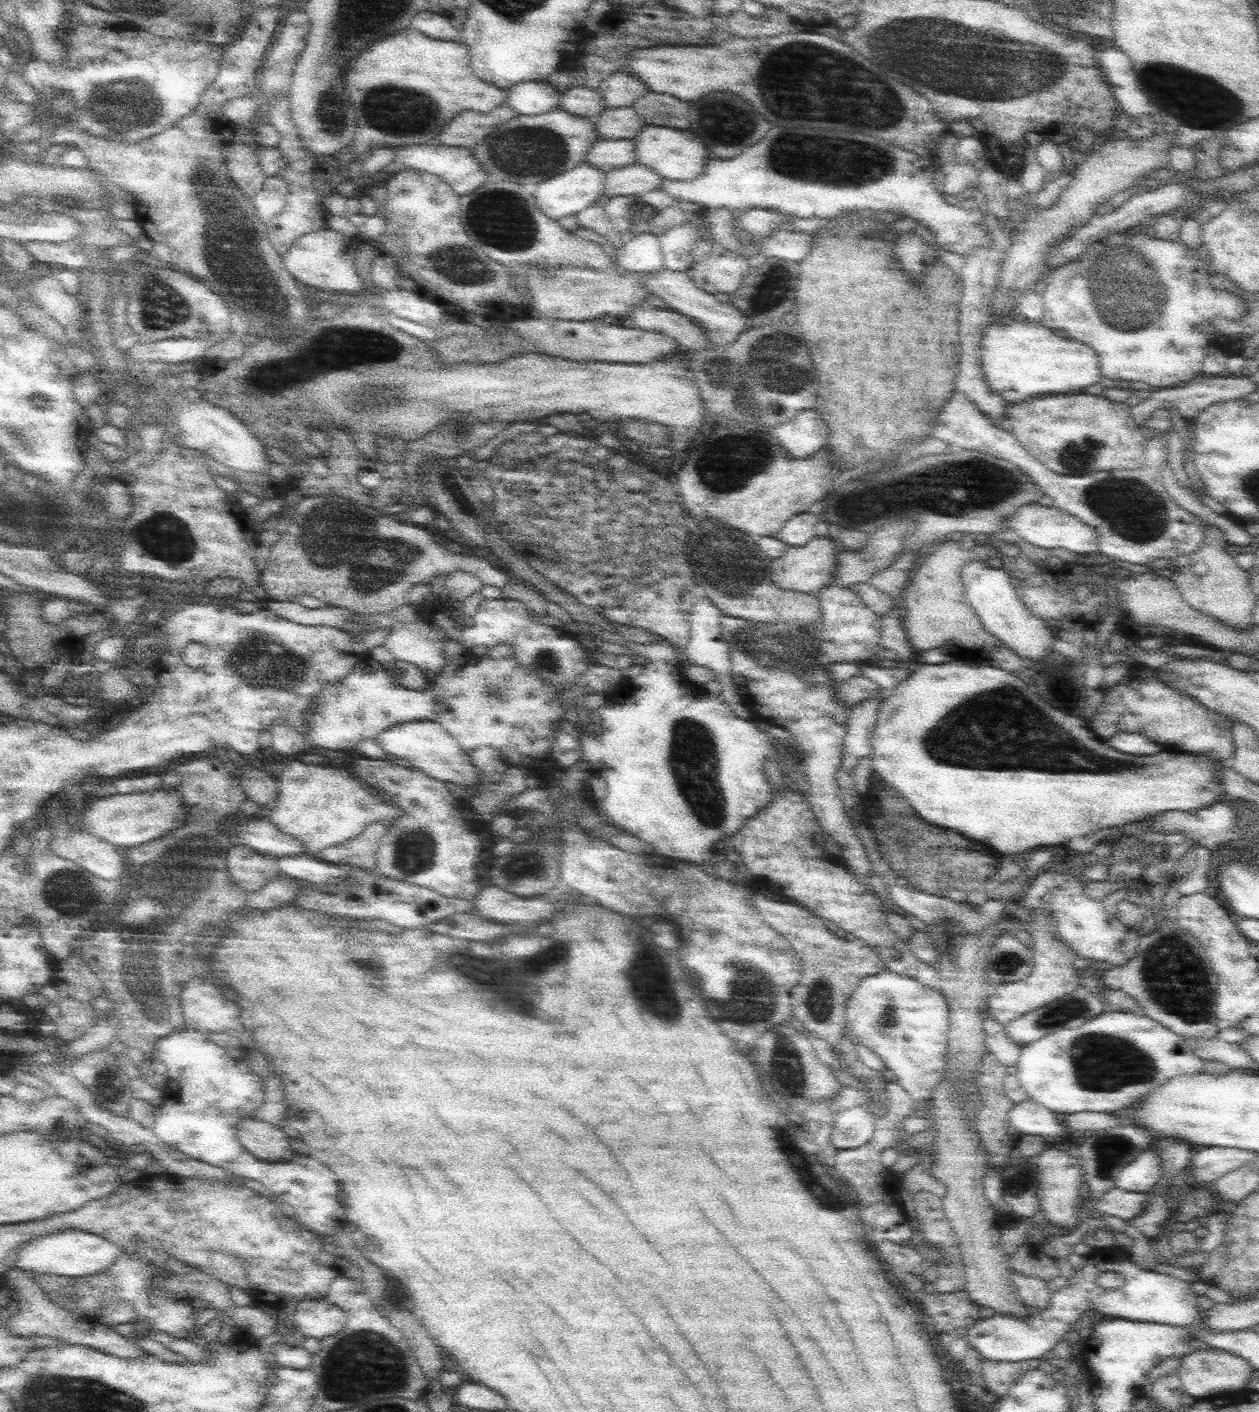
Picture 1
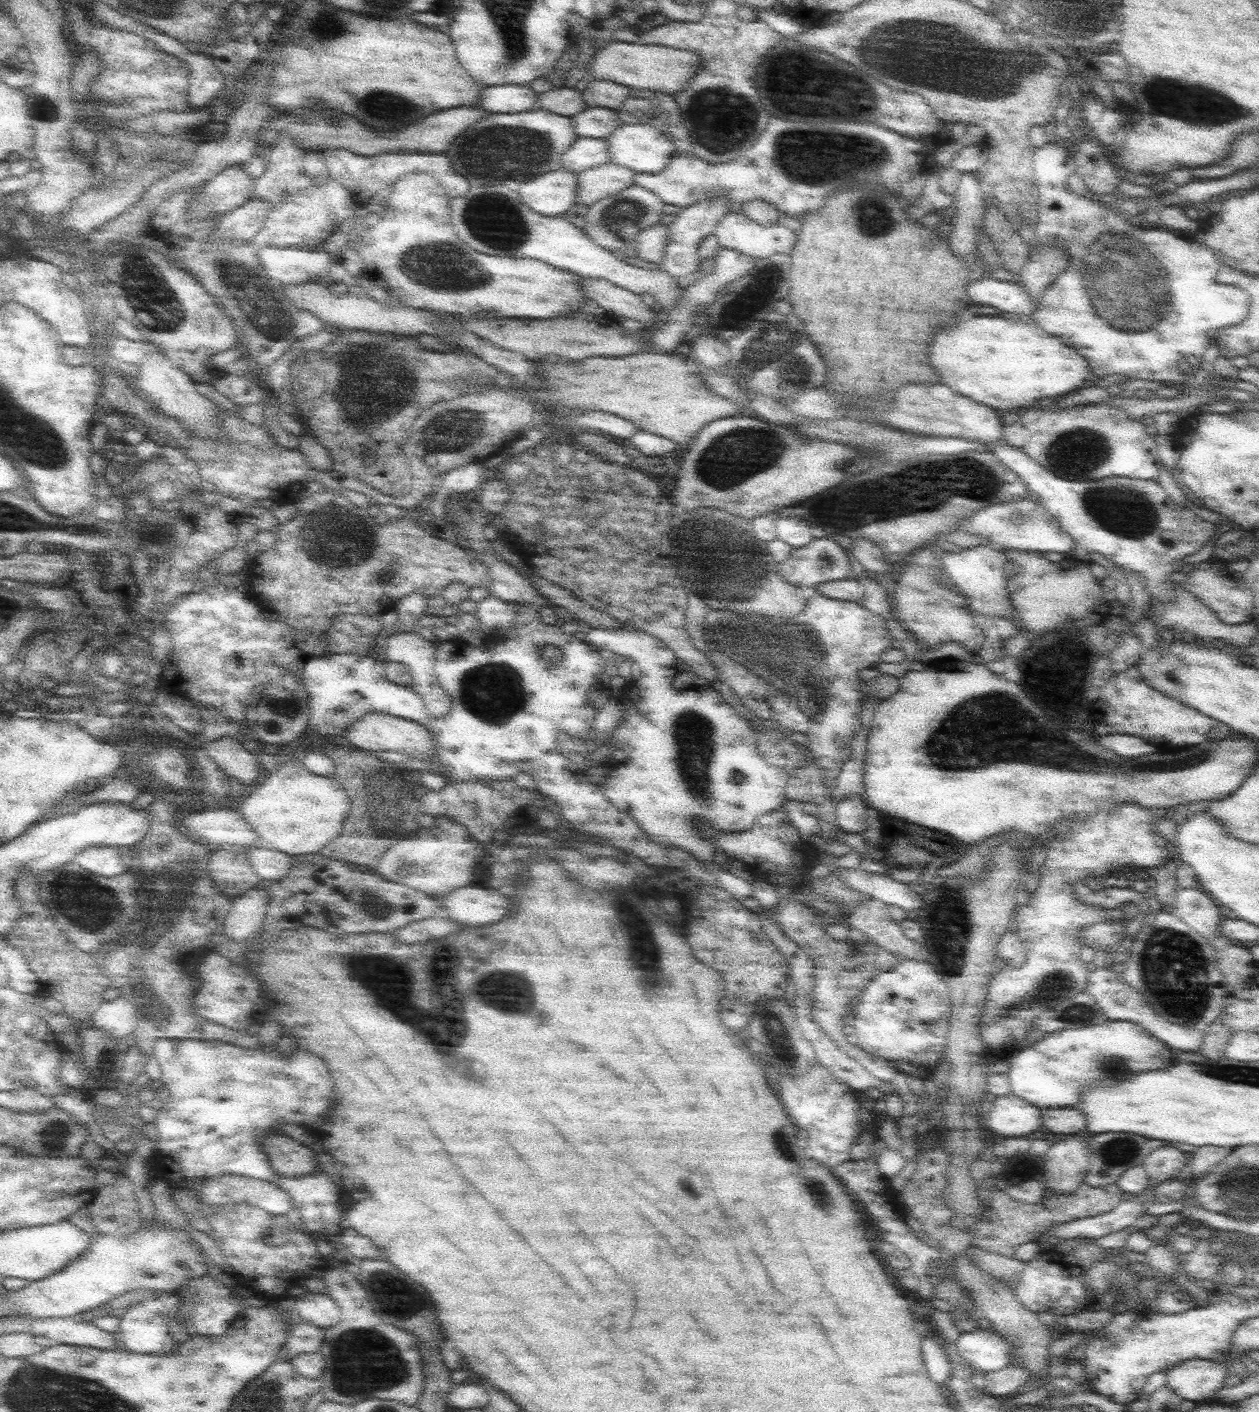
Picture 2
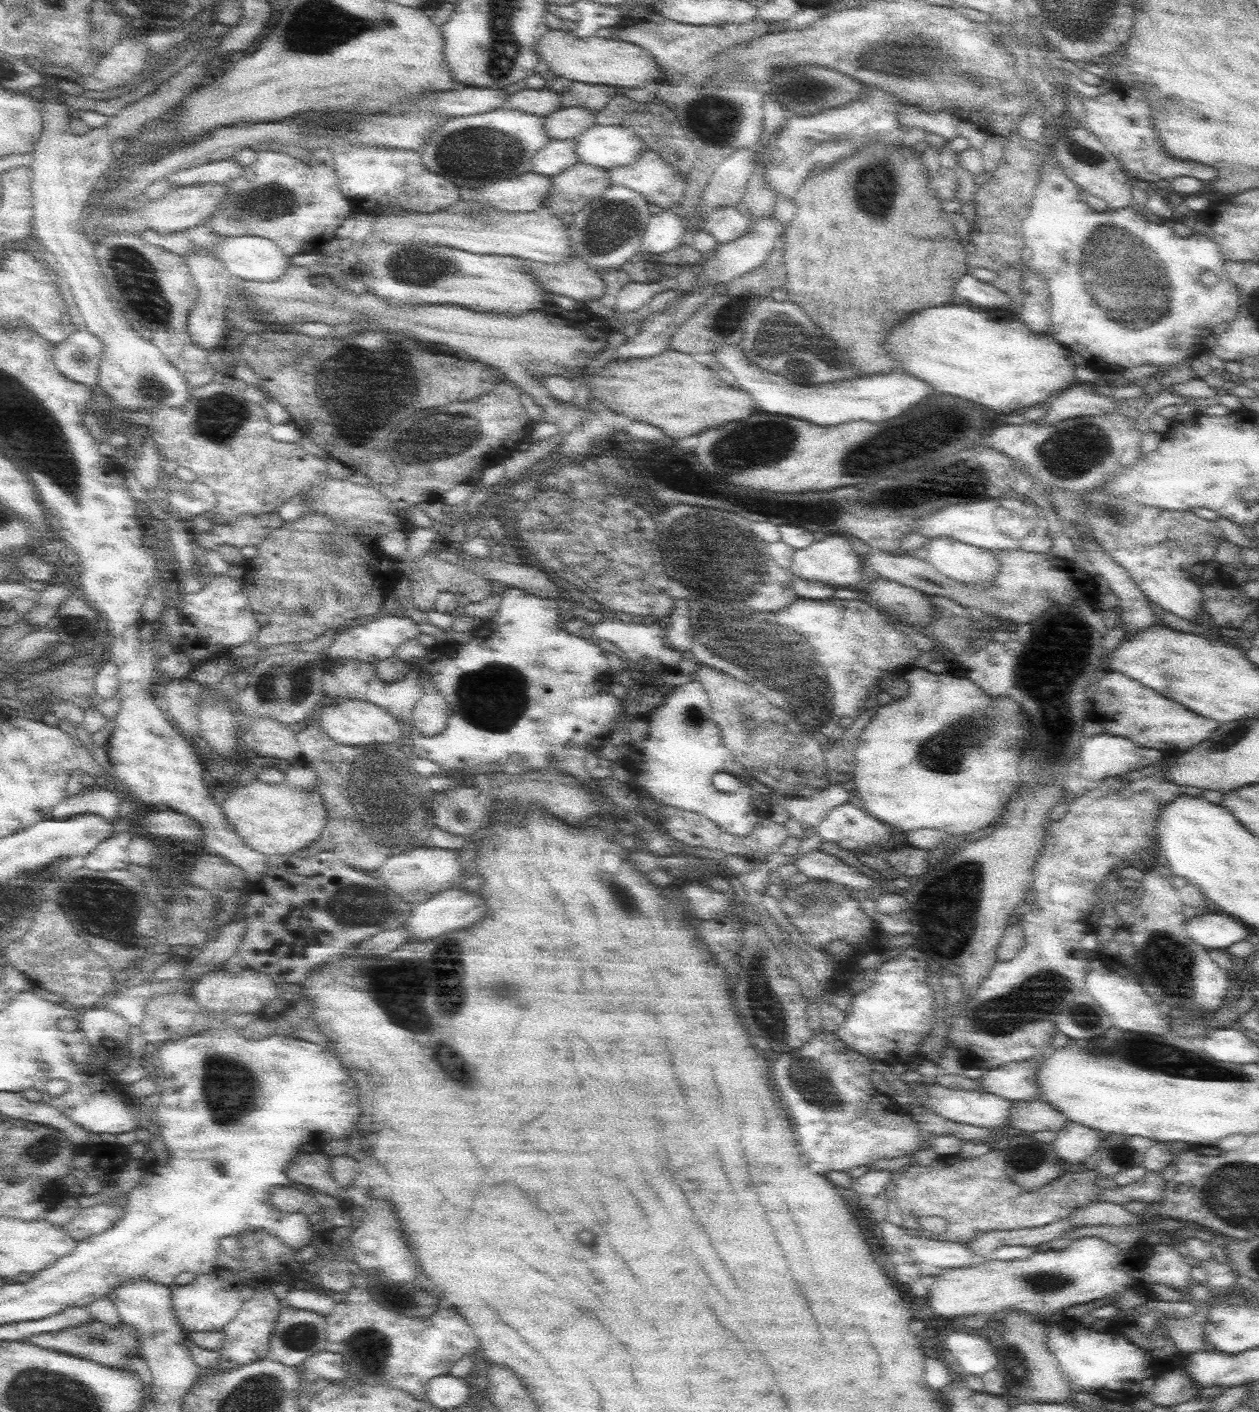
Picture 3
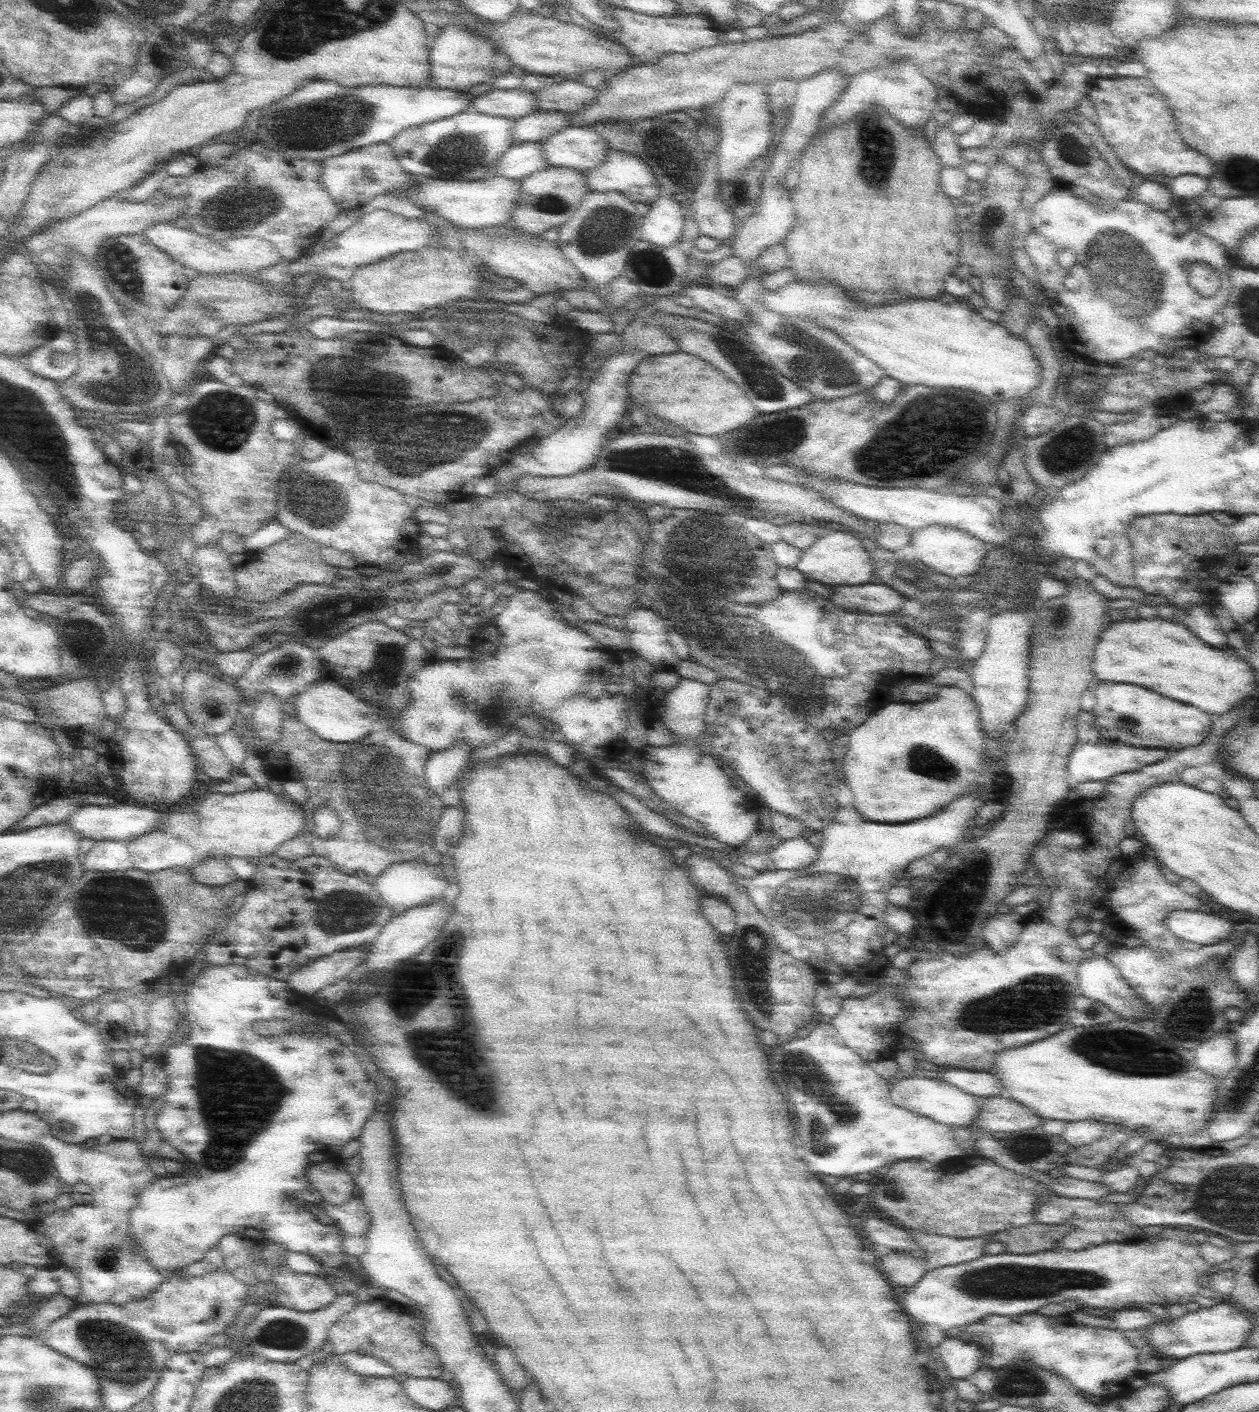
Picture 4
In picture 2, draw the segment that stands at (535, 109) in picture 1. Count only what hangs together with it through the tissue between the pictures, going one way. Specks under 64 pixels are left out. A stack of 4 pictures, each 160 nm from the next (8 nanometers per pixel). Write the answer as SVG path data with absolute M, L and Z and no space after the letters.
M530 85L482 87L481 99L477 105L492 114L517 113L536 109L539 106L538 95Z

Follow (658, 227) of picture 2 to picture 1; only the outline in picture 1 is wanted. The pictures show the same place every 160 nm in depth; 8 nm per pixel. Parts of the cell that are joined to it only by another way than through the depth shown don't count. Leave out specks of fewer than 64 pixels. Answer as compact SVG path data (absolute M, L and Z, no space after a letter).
M659 232L635 236L618 249L610 249L617 268L630 273L654 273L665 268Z

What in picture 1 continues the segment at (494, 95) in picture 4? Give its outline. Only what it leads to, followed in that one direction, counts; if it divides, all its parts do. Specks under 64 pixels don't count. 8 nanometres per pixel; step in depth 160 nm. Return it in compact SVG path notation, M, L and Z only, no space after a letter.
M586 86L570 87L564 90L560 95L560 107L566 112L593 120L607 109L602 93L598 89Z

